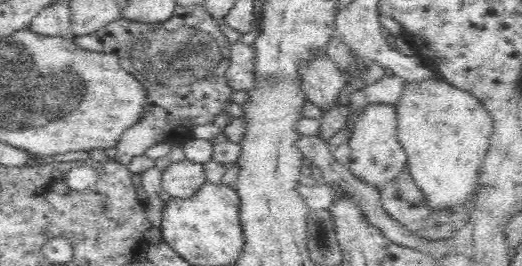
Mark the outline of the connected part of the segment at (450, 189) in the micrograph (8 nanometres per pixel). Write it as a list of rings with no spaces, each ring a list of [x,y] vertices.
[[[435,74],[431,80],[406,83],[396,113],[397,137],[408,157],[409,174],[428,205],[447,211],[469,201],[478,191],[478,174],[494,128],[483,103]]]

